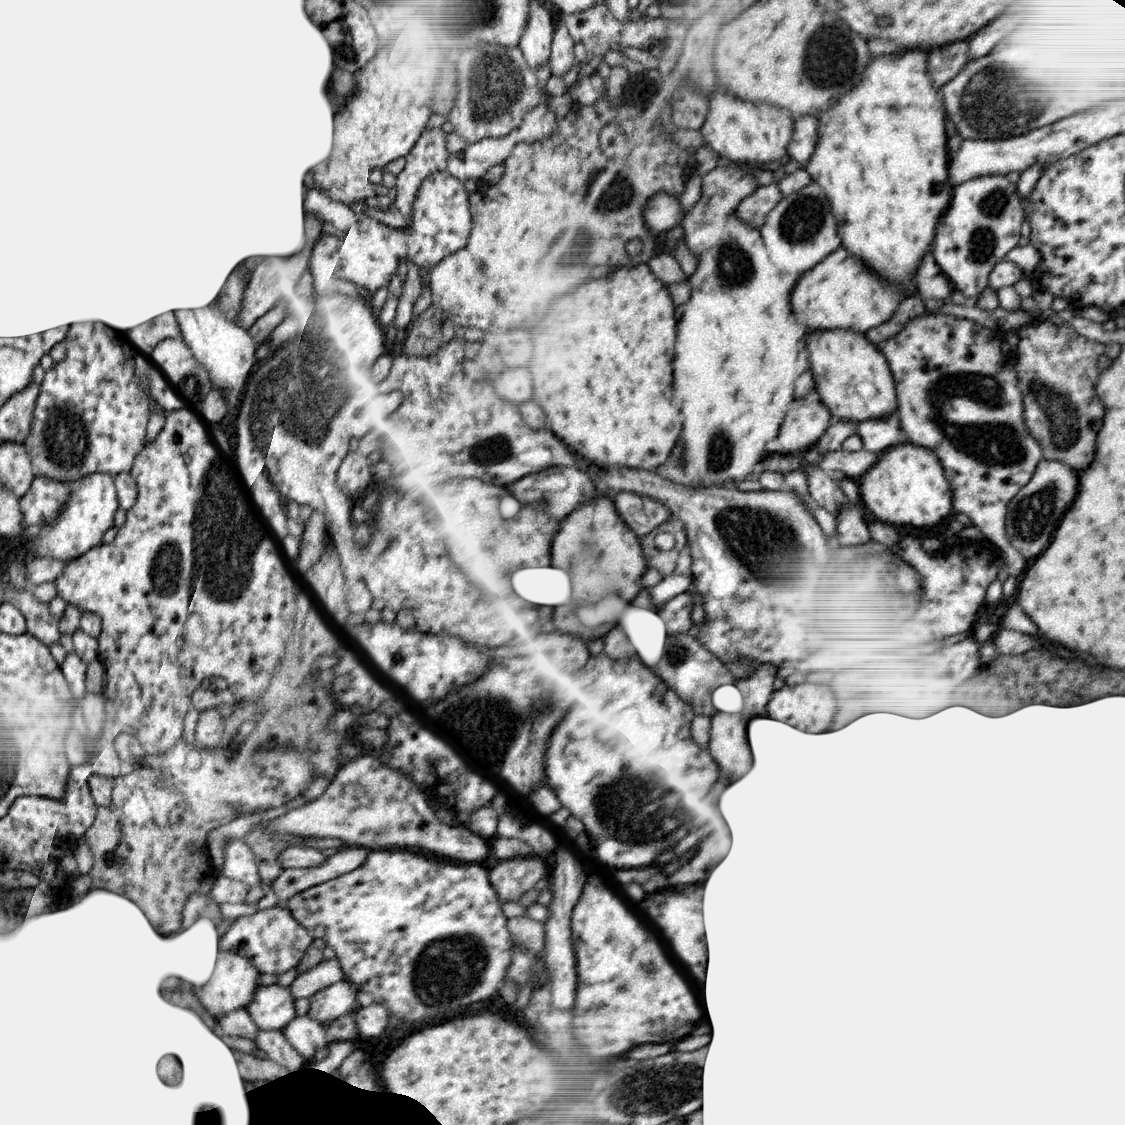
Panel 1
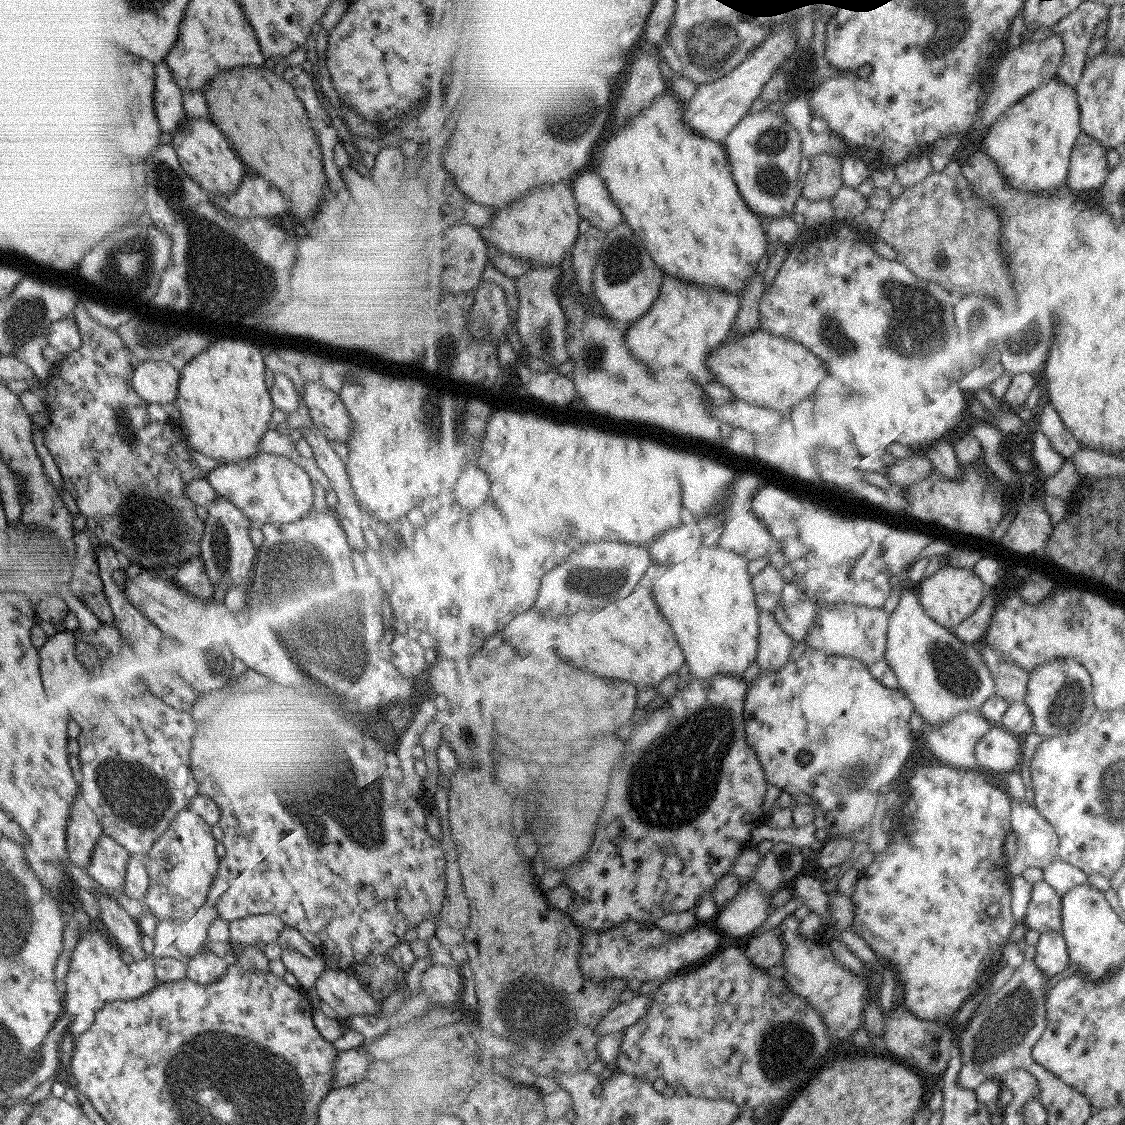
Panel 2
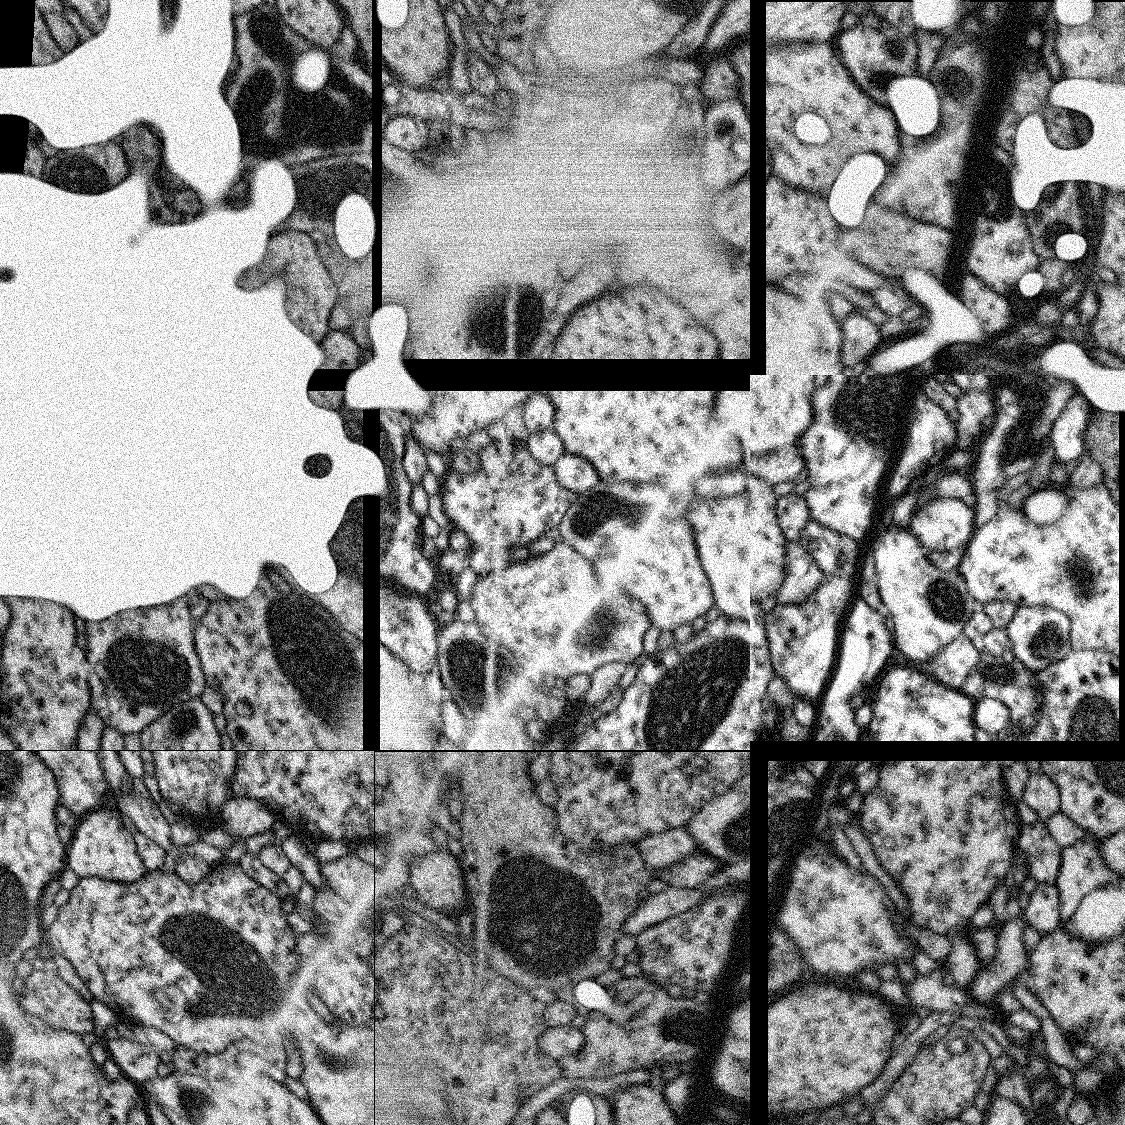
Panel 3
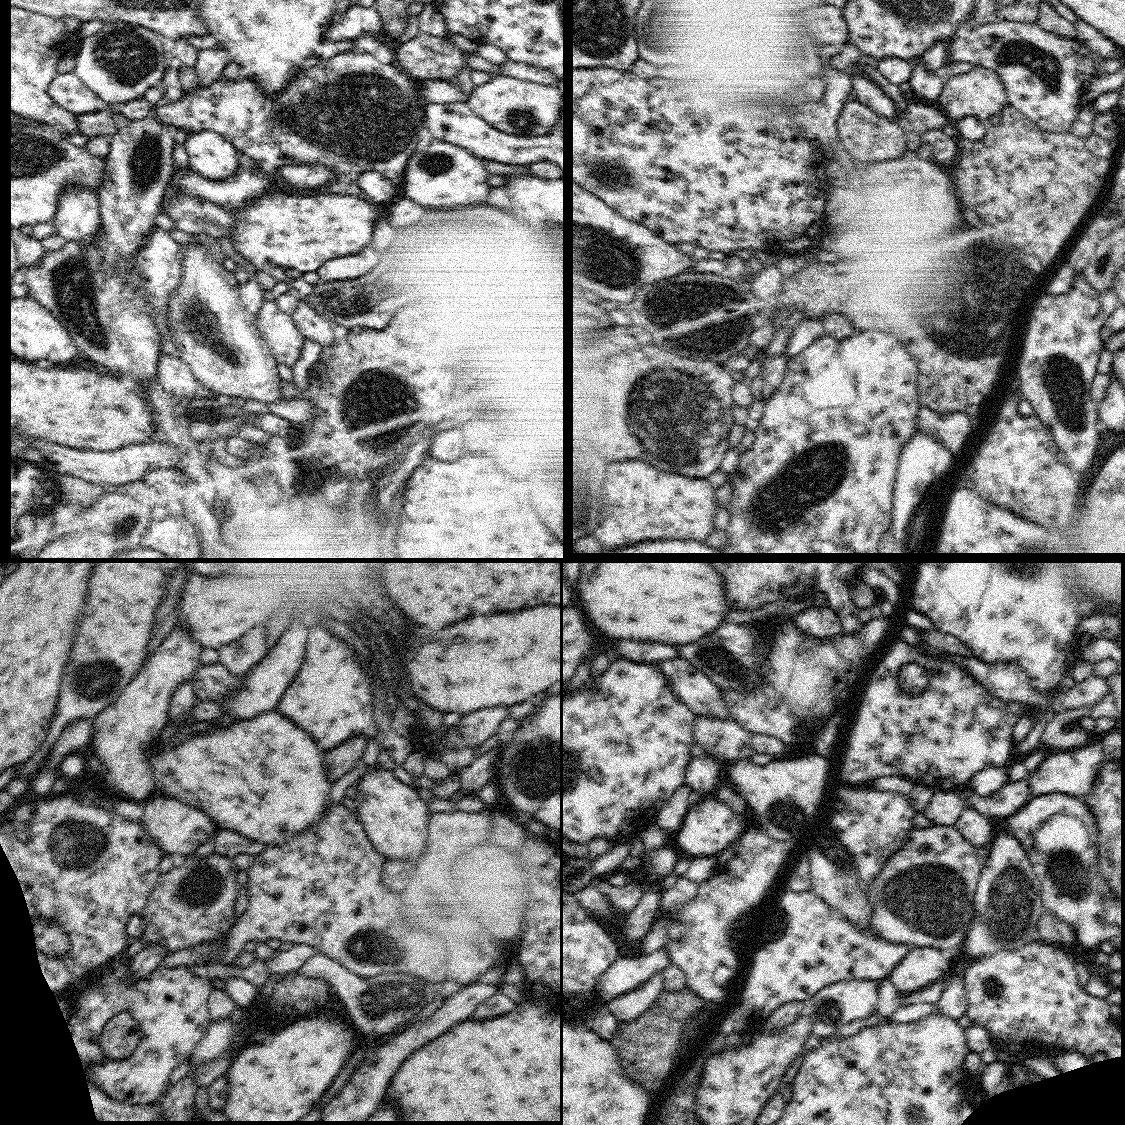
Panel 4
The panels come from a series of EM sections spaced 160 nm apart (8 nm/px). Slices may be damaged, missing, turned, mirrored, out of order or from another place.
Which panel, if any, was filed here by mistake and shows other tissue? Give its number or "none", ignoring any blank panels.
none

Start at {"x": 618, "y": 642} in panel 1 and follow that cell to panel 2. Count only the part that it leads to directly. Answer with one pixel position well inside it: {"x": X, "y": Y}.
{"x": 777, "y": 650}

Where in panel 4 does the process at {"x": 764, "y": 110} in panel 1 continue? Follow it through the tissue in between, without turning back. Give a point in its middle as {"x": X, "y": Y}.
{"x": 216, "y": 611}

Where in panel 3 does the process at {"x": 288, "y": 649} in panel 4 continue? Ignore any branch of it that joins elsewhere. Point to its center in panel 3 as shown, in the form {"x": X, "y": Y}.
{"x": 732, "y": 146}

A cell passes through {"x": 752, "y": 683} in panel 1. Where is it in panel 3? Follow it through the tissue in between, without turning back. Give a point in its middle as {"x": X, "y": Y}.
{"x": 930, "y": 606}

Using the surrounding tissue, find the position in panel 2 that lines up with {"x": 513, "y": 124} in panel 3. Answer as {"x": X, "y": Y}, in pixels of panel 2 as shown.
{"x": 423, "y": 281}

